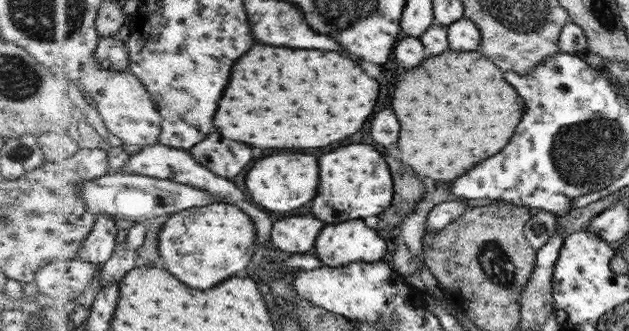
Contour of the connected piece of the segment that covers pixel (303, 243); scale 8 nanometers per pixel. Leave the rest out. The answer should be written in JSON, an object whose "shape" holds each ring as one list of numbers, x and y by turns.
{"shape":[[288,214,288,218,275,221,273,243,286,252,312,251,325,225,321,218,318,220,312,214]]}

